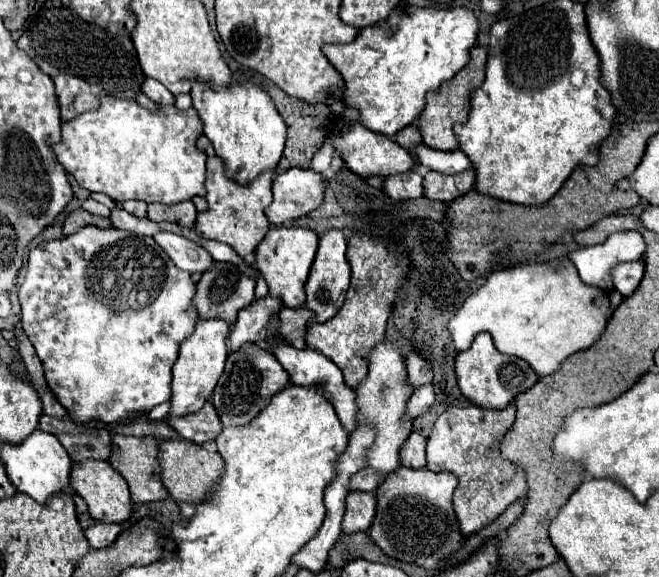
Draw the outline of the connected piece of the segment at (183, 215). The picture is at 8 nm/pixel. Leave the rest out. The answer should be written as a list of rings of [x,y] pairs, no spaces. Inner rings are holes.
[[[183,201],[183,203],[175,203],[175,205],[151,203],[147,209],[147,219],[177,223],[187,229],[191,229],[195,225],[195,217],[197,217],[197,211],[191,201]]]

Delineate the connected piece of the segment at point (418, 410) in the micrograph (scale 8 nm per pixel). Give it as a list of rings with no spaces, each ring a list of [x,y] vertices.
[[[425,385],[417,391],[413,391],[413,395],[409,397],[409,403],[407,403],[407,413],[405,413],[405,419],[415,419],[417,415],[425,413],[435,401],[435,393],[433,393],[433,385]]]

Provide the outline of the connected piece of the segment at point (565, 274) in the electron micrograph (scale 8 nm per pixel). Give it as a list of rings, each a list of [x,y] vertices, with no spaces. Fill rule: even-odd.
[[[559,257],[559,259],[551,259],[547,263],[533,263],[533,265],[523,265],[523,267],[513,267],[513,269],[503,269],[503,271],[491,273],[487,277],[485,285],[479,287],[473,295],[469,295],[465,299],[463,307],[457,311],[457,315],[449,321],[449,333],[453,337],[455,349],[465,351],[471,347],[471,341],[475,339],[477,333],[489,331],[495,347],[501,353],[515,355],[515,357],[527,361],[533,367],[533,371],[537,373],[537,377],[543,379],[543,377],[559,371],[561,363],[569,355],[577,353],[577,351],[585,351],[597,341],[597,337],[605,329],[609,311],[611,311],[609,291],[585,285],[579,279],[573,263],[567,257]]]

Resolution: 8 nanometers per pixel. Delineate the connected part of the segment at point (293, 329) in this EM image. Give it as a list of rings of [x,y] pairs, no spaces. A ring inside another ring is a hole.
[[[283,307],[279,311],[277,337],[281,337],[285,343],[289,343],[297,349],[305,349],[305,325],[311,317],[313,317],[313,313],[305,307],[299,307],[299,309]]]

